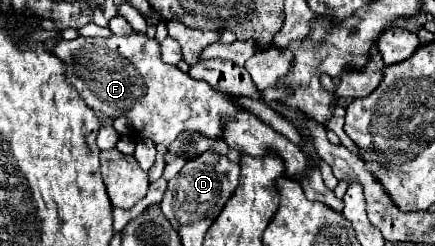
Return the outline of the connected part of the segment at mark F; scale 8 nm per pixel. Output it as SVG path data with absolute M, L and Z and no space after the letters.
M133 33L127 37L111 35L109 39L77 37L73 41L59 41L53 47L53 53L65 63L69 85L75 87L79 97L93 111L101 111L111 119L117 119L119 115L129 117L135 133L139 137L151 137L155 143L171 145L175 137L183 131L199 131L209 139L217 139L223 135L221 115L235 115L237 111L241 111L241 107L231 101L231 95L215 93L215 89L211 89L207 83L195 81L187 77L187 73L179 71L175 65L163 63L157 39L149 39L145 33Z

